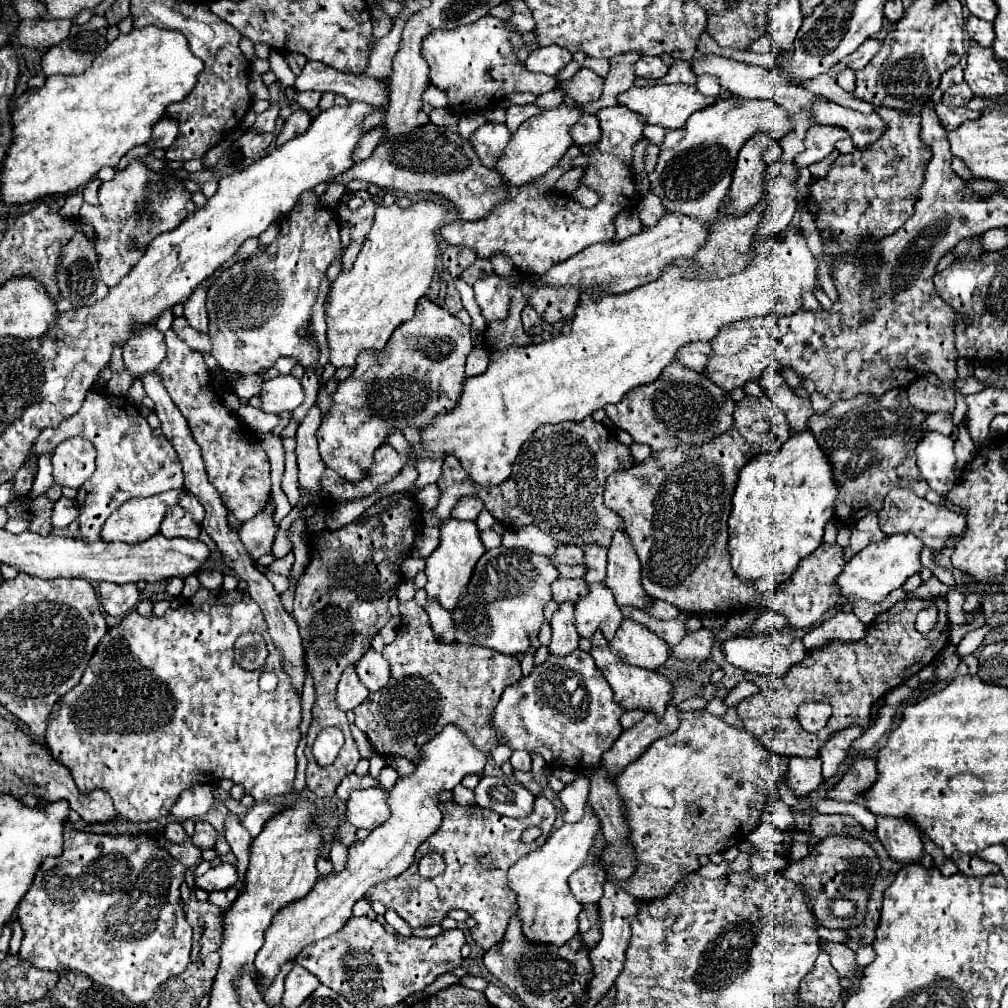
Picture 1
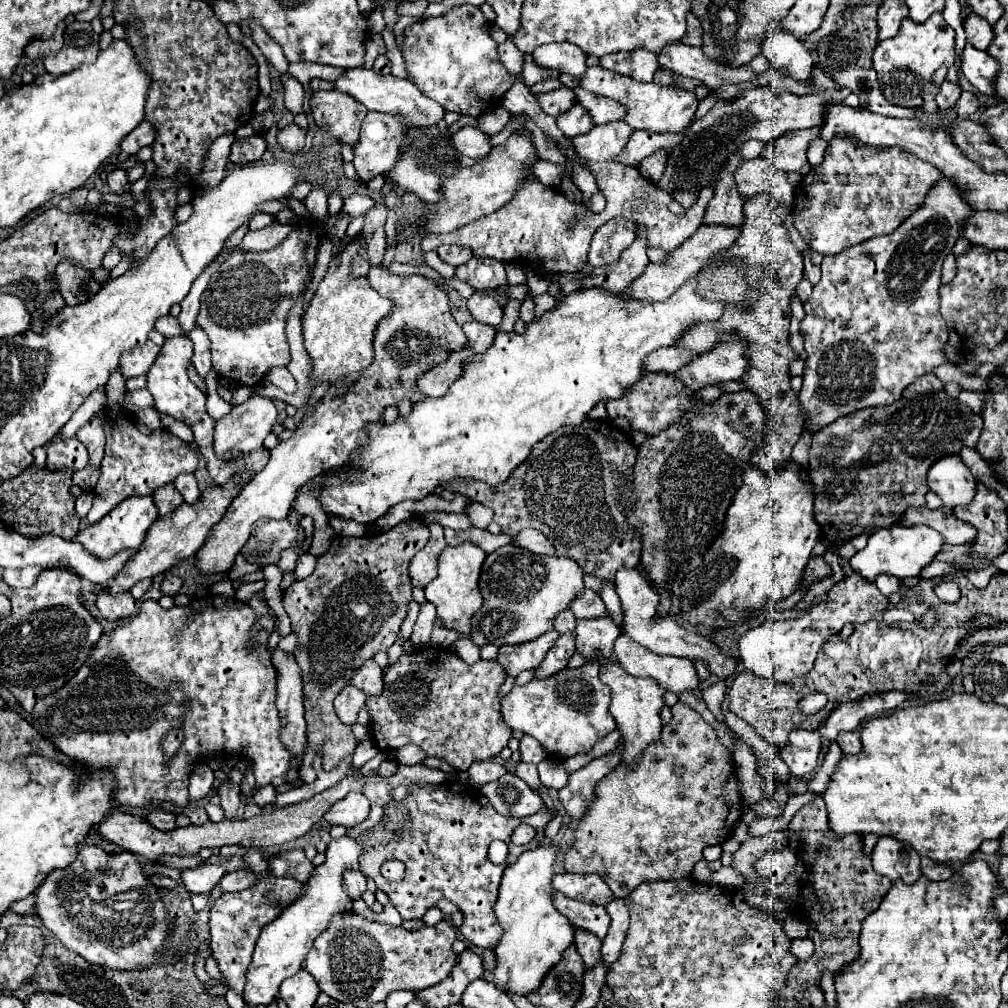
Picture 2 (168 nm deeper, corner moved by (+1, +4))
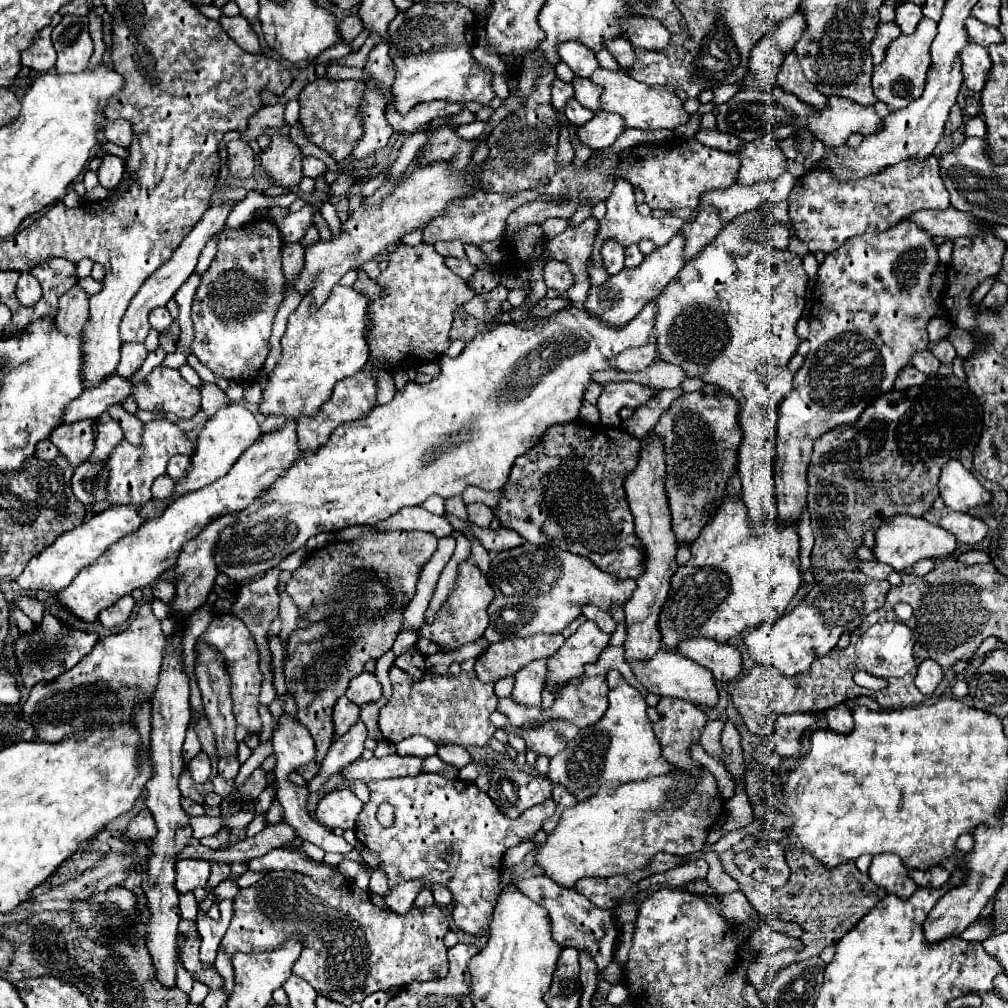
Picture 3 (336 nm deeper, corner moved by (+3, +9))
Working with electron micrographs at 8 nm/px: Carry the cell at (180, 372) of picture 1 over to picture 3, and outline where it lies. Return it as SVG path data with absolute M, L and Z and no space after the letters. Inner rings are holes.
M157 366L143 384L135 384L131 396L139 400L141 410L171 412L179 418L191 418L201 406L199 390L179 370L165 366Z

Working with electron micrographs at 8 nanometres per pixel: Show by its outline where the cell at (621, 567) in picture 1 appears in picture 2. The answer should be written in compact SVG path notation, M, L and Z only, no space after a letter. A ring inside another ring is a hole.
M621 567L617 577L615 577L615 589L617 595L623 603L623 613L625 613L625 627L623 633L627 633L633 641L641 643L643 647L647 647L653 653L659 655L677 655L690 660L701 657L701 661L705 663L705 667L709 669L711 675L717 675L719 679L727 679L735 673L737 669L737 659L725 655L719 651L719 647L711 641L704 639L703 635L699 635L697 631L687 631L685 627L677 625L673 621L673 617L665 617L665 619L655 619L657 613L657 603L659 603L659 595L653 593L653 589L649 587L649 583L639 575L637 569L625 569Z

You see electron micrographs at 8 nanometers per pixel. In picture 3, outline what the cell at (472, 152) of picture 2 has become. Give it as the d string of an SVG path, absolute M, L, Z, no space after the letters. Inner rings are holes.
M439 126L423 148L421 164L435 164L451 160L455 168L465 168L477 148L477 140L459 138L457 132L449 126Z

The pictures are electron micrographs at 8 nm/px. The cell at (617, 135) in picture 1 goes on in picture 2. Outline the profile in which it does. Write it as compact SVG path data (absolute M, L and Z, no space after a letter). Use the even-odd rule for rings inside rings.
M581 85L575 87L577 93L577 103L591 115L595 125L603 125L603 123L611 123L611 121L619 121L625 115L623 105L619 105L613 99L601 97L601 95L593 95L585 89L581 89Z

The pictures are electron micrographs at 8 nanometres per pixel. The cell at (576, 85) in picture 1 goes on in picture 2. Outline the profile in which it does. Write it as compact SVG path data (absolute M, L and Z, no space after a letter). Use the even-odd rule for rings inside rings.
M589 67L587 73L581 77L581 87L595 93L605 95L619 101L625 107L625 123L629 123L637 131L667 131L667 133L681 133L693 123L695 109L699 105L693 91L687 89L673 89L673 87L659 87L655 83L639 83L625 75L617 75L603 67Z

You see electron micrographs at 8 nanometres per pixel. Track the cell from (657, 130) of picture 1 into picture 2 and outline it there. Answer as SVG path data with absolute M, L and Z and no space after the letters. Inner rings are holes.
M657 151L651 157L647 157L645 161L641 161L641 165L637 169L645 179L657 183L661 179L663 171L665 171L665 165L667 165L667 153L665 151Z

